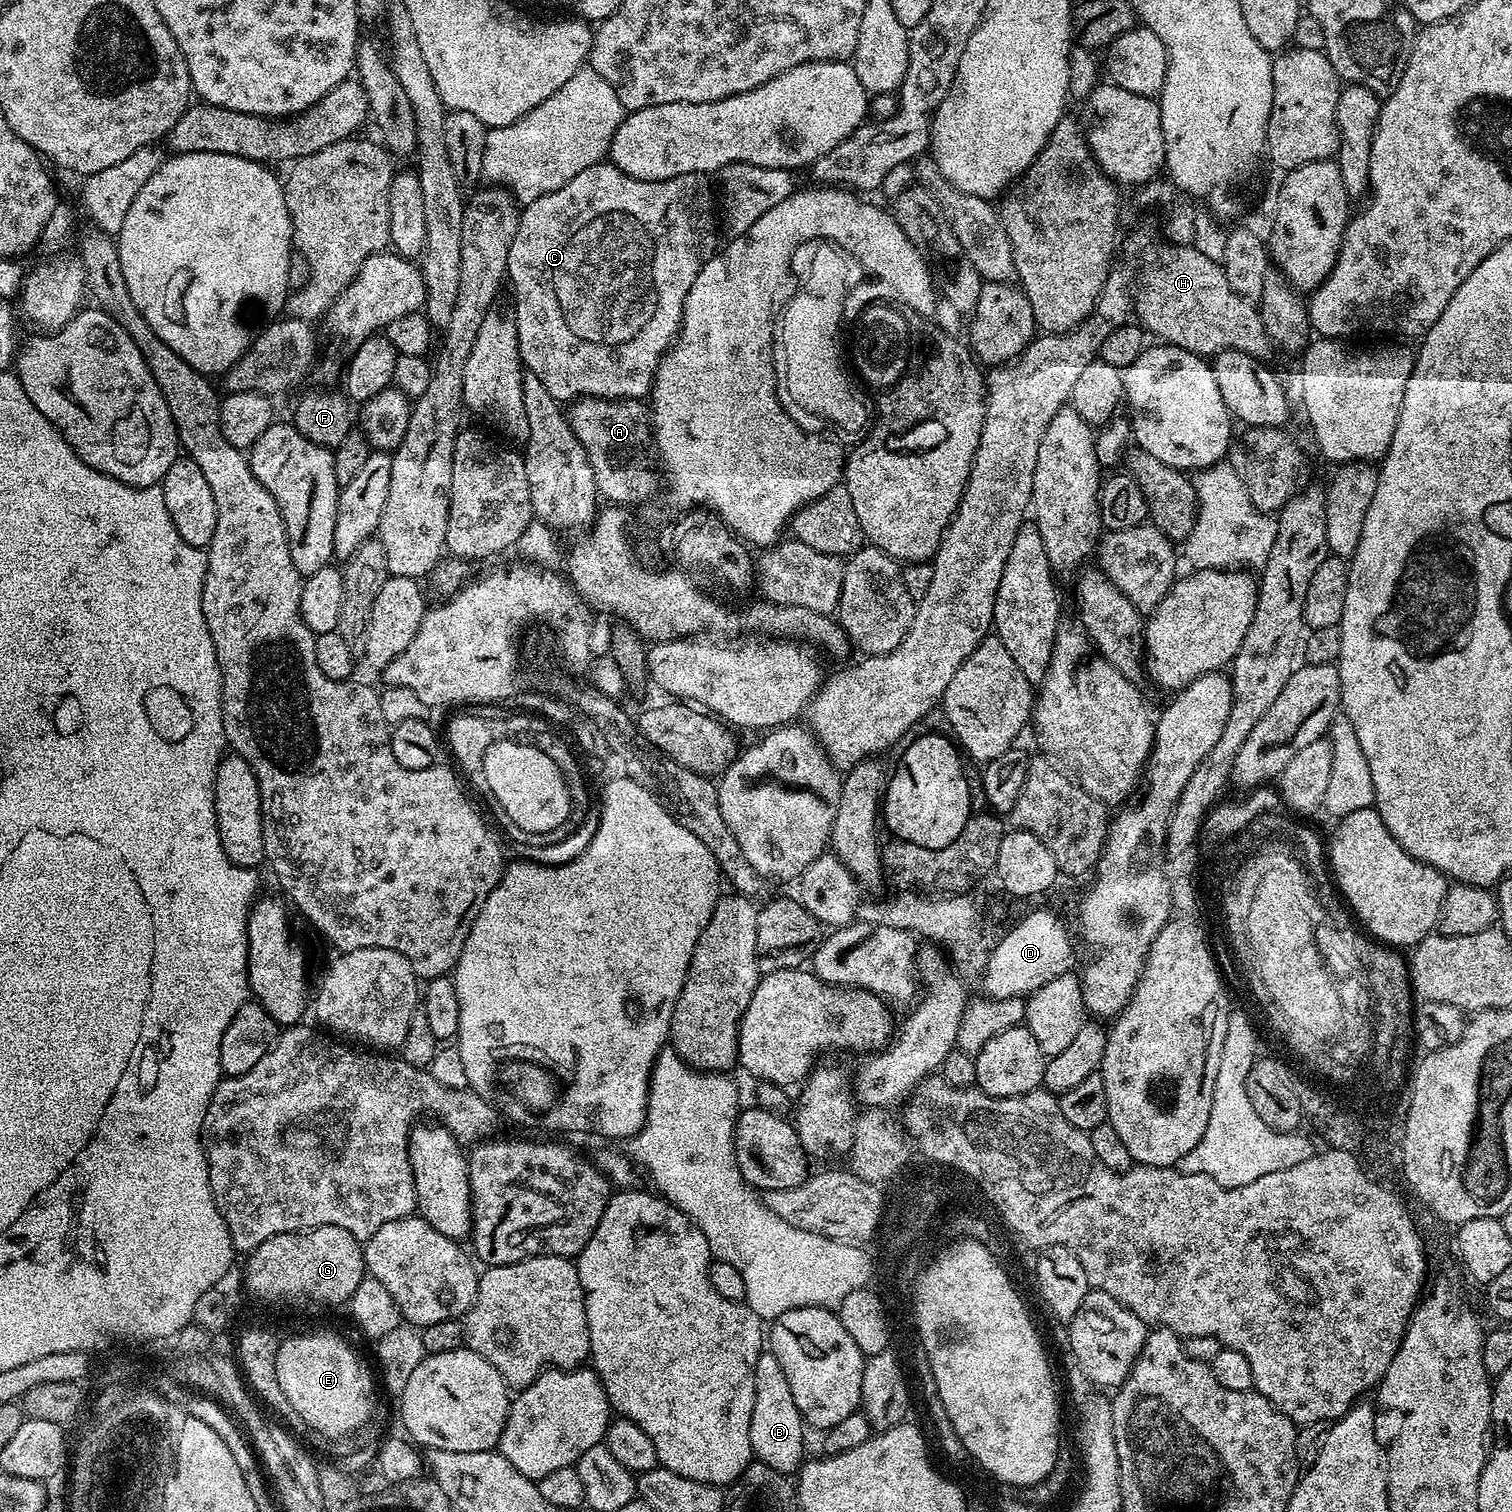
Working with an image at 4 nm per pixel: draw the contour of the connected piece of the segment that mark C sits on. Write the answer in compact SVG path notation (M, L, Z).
M601 162L570 178L566 186L523 205L518 230L510 246L506 280L509 285L512 283L512 296L516 299L514 319L523 367L534 373L538 382L542 382L542 386L550 390L555 400L561 402L575 402L581 398L640 400L651 393L652 383L656 380L656 371L664 359L664 353L672 347L679 333L680 323L684 317L686 294L690 286L694 286L694 278L698 278L704 263L718 252L718 243L716 244L718 204L715 199L712 201L712 188L708 185L708 180L709 177L702 172L691 172L665 180L639 180L630 178L611 162Z

